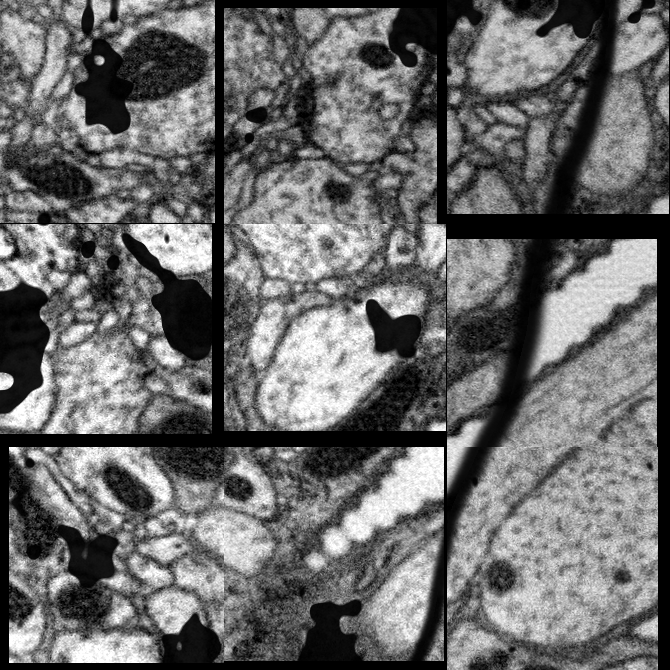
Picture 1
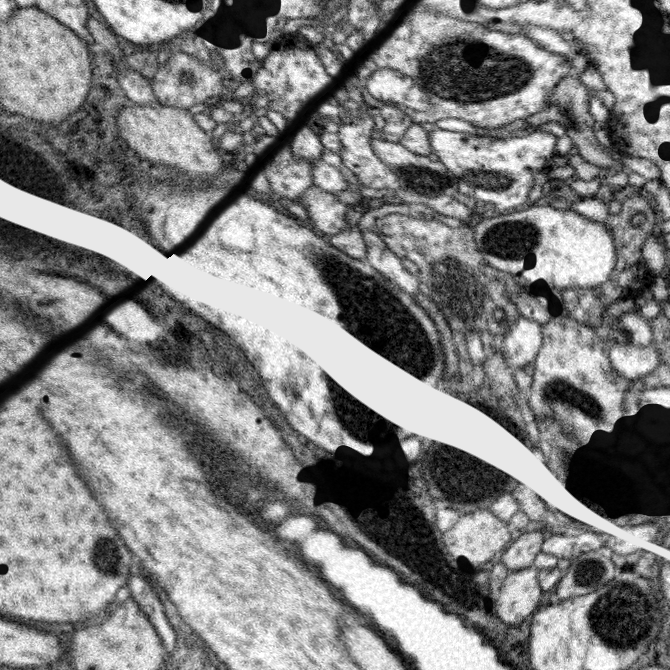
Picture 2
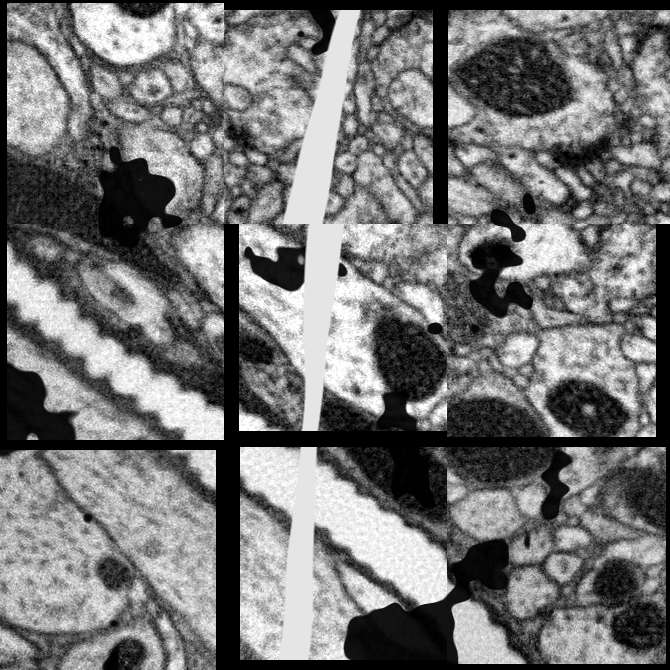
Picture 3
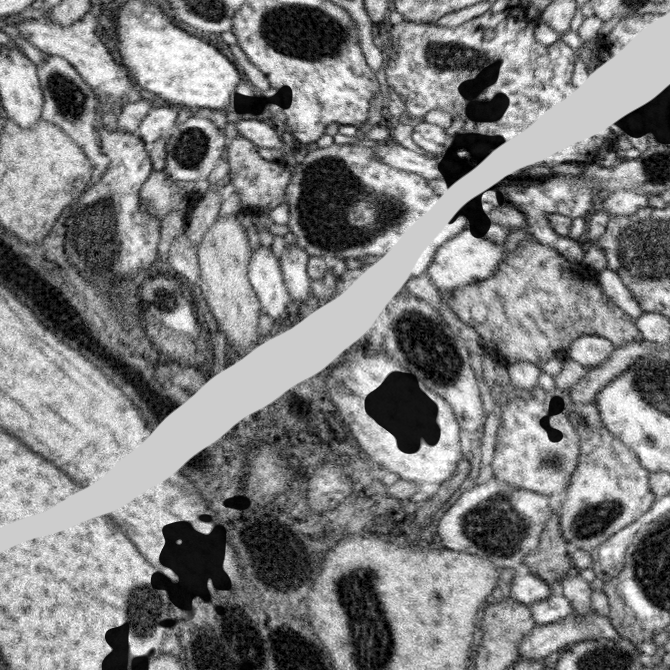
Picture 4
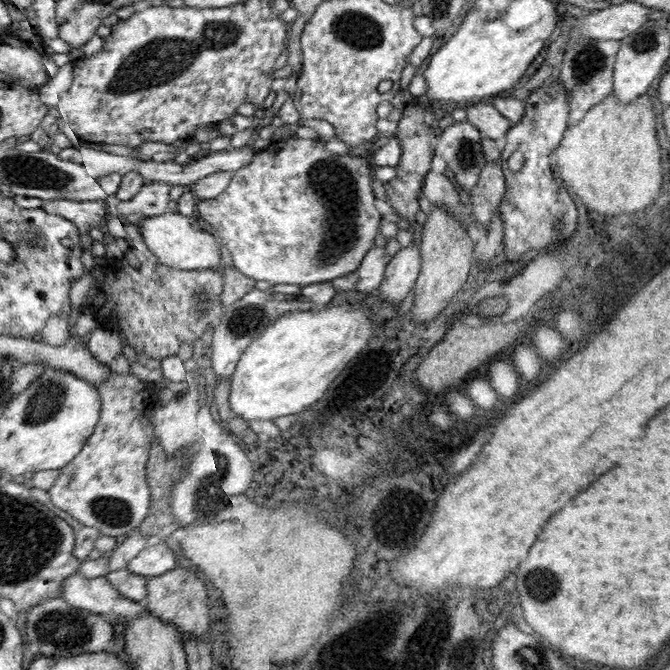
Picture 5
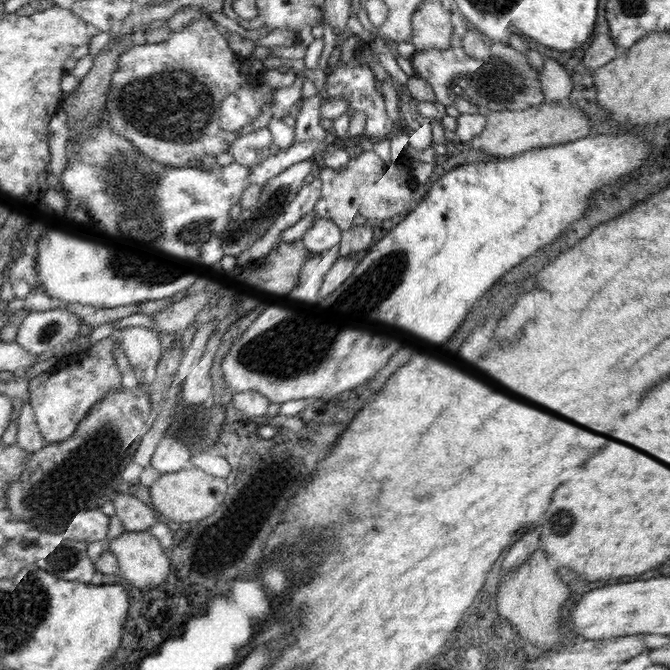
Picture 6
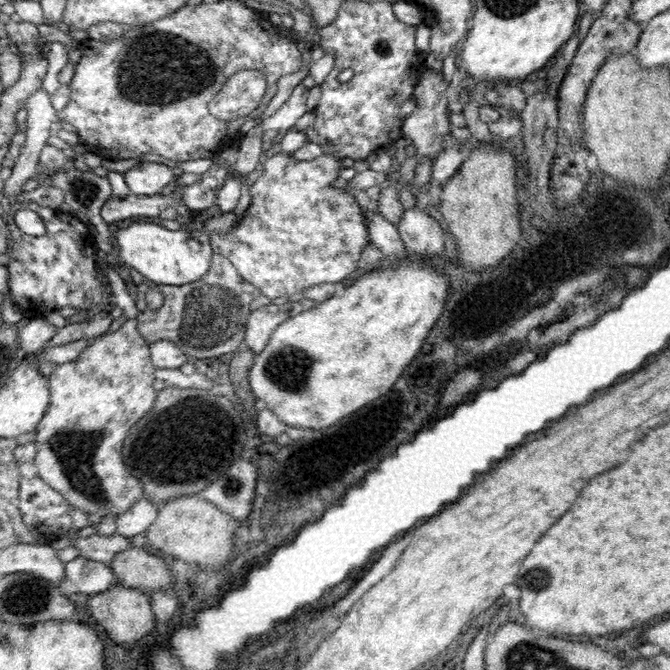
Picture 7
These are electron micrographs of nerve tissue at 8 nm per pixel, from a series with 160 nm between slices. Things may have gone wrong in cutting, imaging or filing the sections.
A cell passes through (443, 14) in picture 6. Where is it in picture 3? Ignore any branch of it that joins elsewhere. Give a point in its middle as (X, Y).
(212, 67)

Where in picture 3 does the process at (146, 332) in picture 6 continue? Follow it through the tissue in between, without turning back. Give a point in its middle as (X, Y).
(517, 351)

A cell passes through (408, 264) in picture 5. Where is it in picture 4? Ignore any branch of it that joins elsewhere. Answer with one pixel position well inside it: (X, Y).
(263, 270)

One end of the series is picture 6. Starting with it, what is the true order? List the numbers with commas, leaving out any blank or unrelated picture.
6, 2, 3, 7, 1, 5, 4

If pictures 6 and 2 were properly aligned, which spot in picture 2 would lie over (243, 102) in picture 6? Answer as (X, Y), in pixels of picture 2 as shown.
(390, 79)

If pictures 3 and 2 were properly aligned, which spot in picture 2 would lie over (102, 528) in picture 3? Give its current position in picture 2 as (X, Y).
(103, 519)

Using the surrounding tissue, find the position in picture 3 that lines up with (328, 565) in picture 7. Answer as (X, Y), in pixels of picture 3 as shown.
(372, 546)

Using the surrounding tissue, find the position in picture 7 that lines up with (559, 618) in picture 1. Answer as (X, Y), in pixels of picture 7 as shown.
(601, 620)

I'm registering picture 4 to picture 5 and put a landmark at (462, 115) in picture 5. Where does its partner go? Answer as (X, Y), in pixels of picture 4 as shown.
(191, 105)

